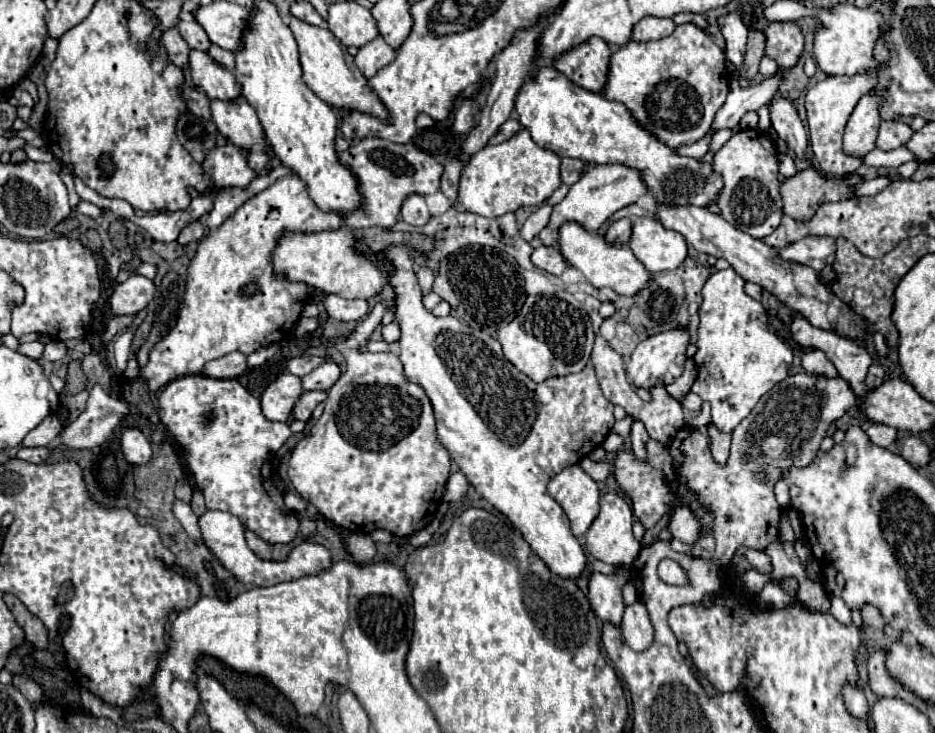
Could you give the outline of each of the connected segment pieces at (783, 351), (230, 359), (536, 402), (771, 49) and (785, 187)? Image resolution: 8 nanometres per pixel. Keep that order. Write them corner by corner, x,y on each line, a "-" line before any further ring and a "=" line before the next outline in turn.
729,267
715,271
701,291
701,323
695,341
697,353
693,357
699,373
691,391
709,401
713,425
725,433
731,433
751,413
761,395
787,377
793,363
791,349
771,331
763,305
745,293
745,283
747,281
=
235,351
235,353
229,353
229,355
221,357
221,359
215,359
215,361
207,363
205,375
217,377
217,379
235,379
245,369
247,369
247,355
=
391,247
385,255
389,269
393,271
389,285
397,291
395,319
401,325
399,359
403,361
407,379
419,383
433,403
439,441
449,449
451,459
467,475
477,493
521,531
523,539
533,553
545,561
549,571
563,579
577,581
585,571
587,559
579,539
571,531
565,511
547,493
547,481
551,473
559,473
559,469
579,463
599,447
615,423
613,405
603,397
593,365
589,363
583,371
567,377
551,377
543,383
533,383
505,359
497,339
463,325
451,315
435,317
423,307
417,277
413,273
413,259
403,247
=
785,21
785,23
771,23
765,29
767,35
767,45
765,53
777,61
777,43
803,43
803,33
801,27
795,21
=
803,169
785,179
779,187
783,197
783,213
795,221
809,221
817,207
827,201
851,197
851,187
861,181
855,175
845,179
825,179
815,169

